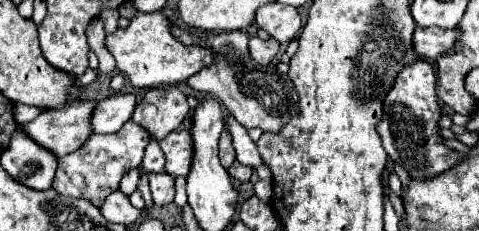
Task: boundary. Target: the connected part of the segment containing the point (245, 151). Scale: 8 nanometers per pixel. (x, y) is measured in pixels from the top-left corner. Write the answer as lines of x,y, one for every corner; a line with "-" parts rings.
227,117
225,125
233,135
233,147
237,151
237,161
243,165
249,165
253,169
263,165
263,157
257,149
257,143
247,135
247,129
243,129
243,125
237,123
233,117

